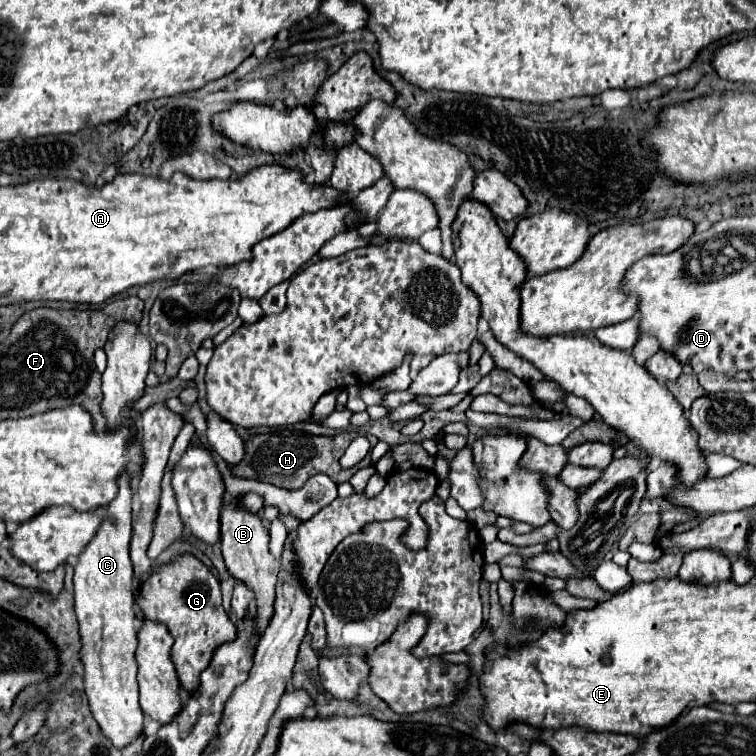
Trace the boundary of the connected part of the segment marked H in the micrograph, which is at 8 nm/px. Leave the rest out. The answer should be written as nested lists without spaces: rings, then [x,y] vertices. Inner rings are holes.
[[[277,429],[265,435],[255,435],[249,441],[245,441],[247,455],[239,465],[231,467],[231,473],[237,477],[257,479],[285,489],[301,489],[311,475],[325,473],[331,481],[339,485],[343,481],[349,481],[351,475],[357,471],[357,467],[353,469],[339,467],[339,459],[355,435],[357,433],[339,433],[333,437],[317,437],[295,429]]]

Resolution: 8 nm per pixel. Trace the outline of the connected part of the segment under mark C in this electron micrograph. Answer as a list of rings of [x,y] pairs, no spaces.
[[[127,475],[119,479],[117,497],[105,507],[105,521],[99,527],[93,541],[79,555],[75,565],[75,613],[79,619],[79,635],[81,635],[81,661],[85,669],[85,693],[89,697],[89,705],[95,721],[101,731],[111,739],[111,743],[119,749],[127,747],[135,739],[143,735],[143,711],[139,707],[137,693],[137,665],[135,665],[135,645],[137,645],[137,615],[135,615],[135,597],[133,597],[133,567],[129,559],[129,541],[131,541],[131,485]]]

